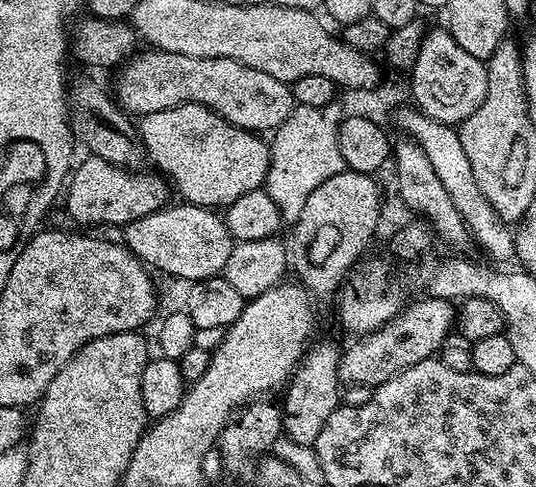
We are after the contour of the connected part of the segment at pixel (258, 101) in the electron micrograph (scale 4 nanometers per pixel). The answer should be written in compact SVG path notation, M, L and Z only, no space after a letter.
M164 49L146 52L136 52L118 70L113 97L119 108L128 114L142 115L185 103L197 103L209 107L230 125L252 131L273 131L295 110L296 103L288 82L273 79L273 75L265 75L265 71L245 67L245 63L220 57L205 59L181 55Z

